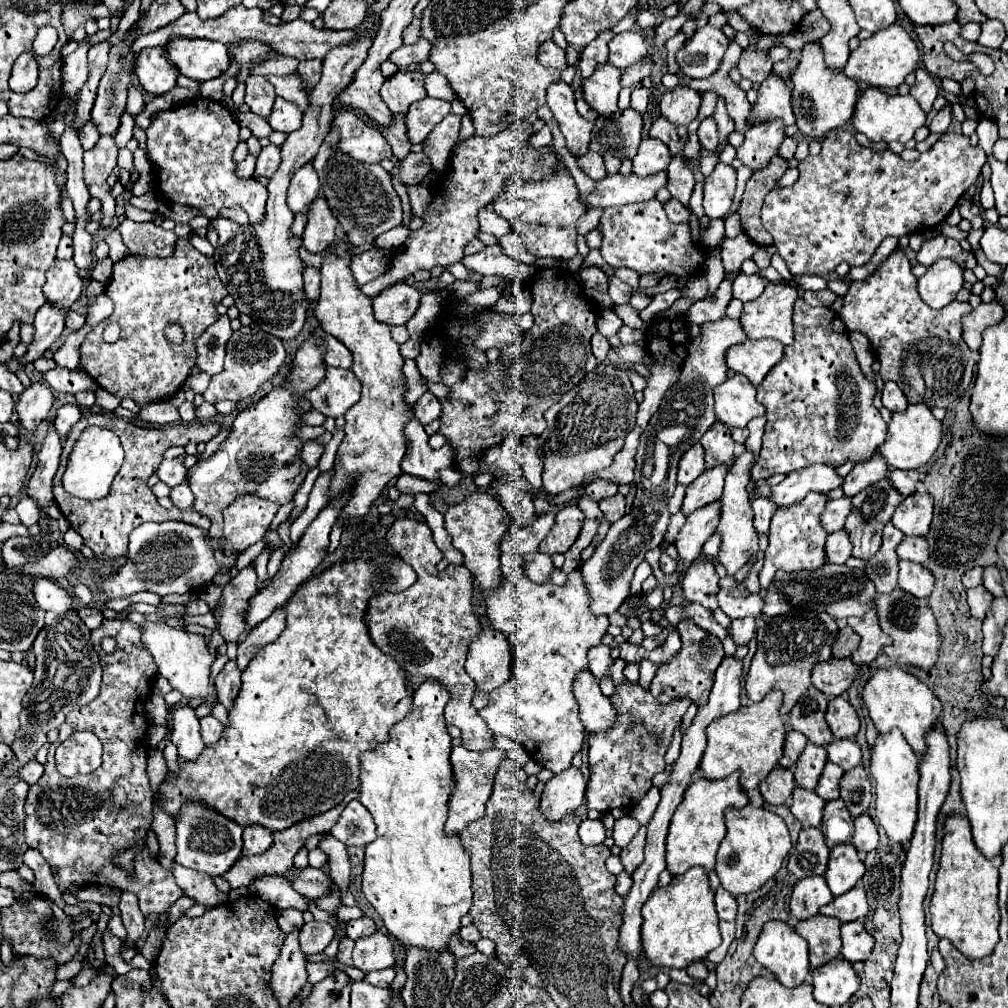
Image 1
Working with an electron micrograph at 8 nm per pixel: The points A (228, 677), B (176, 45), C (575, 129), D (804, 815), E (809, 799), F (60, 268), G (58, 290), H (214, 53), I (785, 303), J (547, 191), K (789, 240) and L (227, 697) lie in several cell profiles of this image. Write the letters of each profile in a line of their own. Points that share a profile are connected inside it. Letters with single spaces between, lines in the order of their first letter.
A L
B H
C
D E
F G
I
J
K

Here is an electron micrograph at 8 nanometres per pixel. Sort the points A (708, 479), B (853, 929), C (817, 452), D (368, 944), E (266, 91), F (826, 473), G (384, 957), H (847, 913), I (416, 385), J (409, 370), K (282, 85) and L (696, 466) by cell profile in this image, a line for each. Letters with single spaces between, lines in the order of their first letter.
A
B
C
D G
E
F
H
I J
K
L

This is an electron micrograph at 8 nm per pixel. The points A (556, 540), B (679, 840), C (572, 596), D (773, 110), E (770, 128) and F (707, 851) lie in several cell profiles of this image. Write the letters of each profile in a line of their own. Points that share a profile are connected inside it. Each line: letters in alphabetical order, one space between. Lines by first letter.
A
B F
C
D
E

